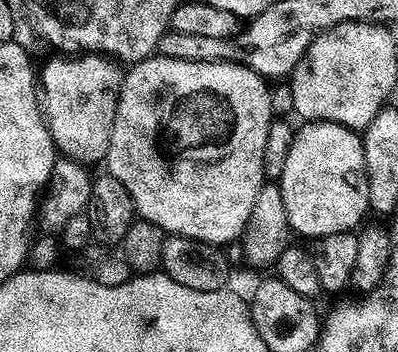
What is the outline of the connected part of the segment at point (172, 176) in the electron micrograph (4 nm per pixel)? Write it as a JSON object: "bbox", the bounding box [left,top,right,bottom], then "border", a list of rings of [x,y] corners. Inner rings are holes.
{"bbox":[105,55,273,247],"border":[[[152,55],[143,61],[136,61],[123,74],[123,86],[117,103],[117,115],[113,119],[113,135],[109,135],[109,151],[105,158],[105,169],[125,186],[125,191],[135,204],[135,212],[142,220],[163,229],[164,234],[188,237],[204,241],[210,245],[224,247],[238,242],[246,231],[250,211],[257,200],[258,192],[265,182],[263,176],[263,156],[265,155],[265,135],[273,120],[271,111],[271,91],[268,82],[253,70],[237,62],[186,62],[185,59]]]}

